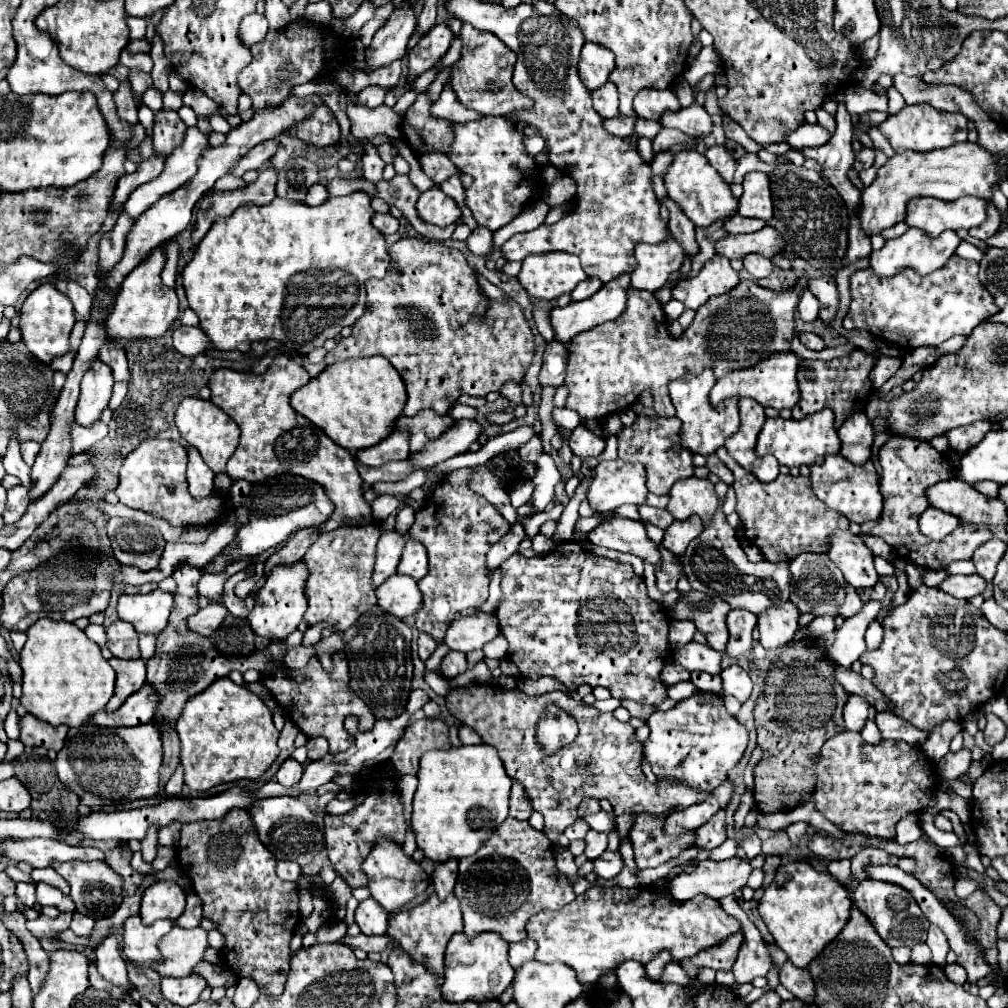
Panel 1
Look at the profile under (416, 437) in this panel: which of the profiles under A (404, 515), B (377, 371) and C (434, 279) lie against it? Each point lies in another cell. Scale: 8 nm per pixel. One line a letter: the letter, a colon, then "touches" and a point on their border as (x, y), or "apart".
A: apart
B: touches (396, 421)
C: touches (424, 409)

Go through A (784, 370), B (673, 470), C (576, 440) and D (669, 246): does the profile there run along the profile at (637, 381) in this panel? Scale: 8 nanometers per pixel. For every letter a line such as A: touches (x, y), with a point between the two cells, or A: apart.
A: touches (753, 365)
B: touches (666, 417)
C: touches (591, 430)
D: touches (642, 289)

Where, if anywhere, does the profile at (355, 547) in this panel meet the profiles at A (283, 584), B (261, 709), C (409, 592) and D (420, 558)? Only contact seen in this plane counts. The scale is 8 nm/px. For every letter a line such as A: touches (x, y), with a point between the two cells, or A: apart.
A: touches (305, 586)
B: apart
C: touches (375, 597)
D: apart

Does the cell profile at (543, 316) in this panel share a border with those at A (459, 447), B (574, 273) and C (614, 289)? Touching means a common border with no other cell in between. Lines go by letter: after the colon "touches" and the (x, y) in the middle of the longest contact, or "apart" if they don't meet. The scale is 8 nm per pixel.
A: apart
B: touches (542, 299)
C: touches (551, 324)

